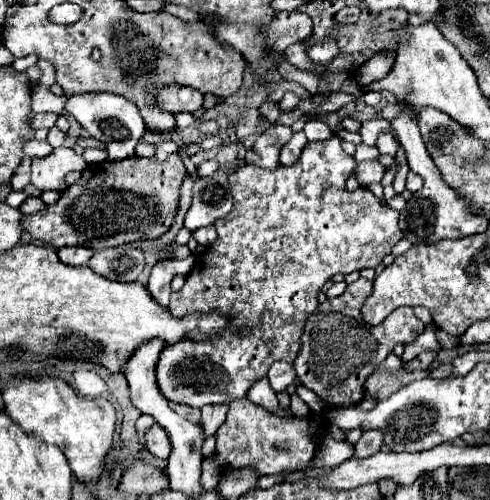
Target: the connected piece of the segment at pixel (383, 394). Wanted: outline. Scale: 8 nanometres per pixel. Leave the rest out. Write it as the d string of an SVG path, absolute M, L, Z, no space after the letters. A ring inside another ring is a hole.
M388 354L388 358L368 378L368 382L364 386L366 392L372 394L372 396L376 396L378 400L384 400L392 392L396 392L400 386L404 386L404 384L408 384L412 380L428 376L428 370L406 372L406 370L402 370L402 366L404 366L404 362L398 356Z

